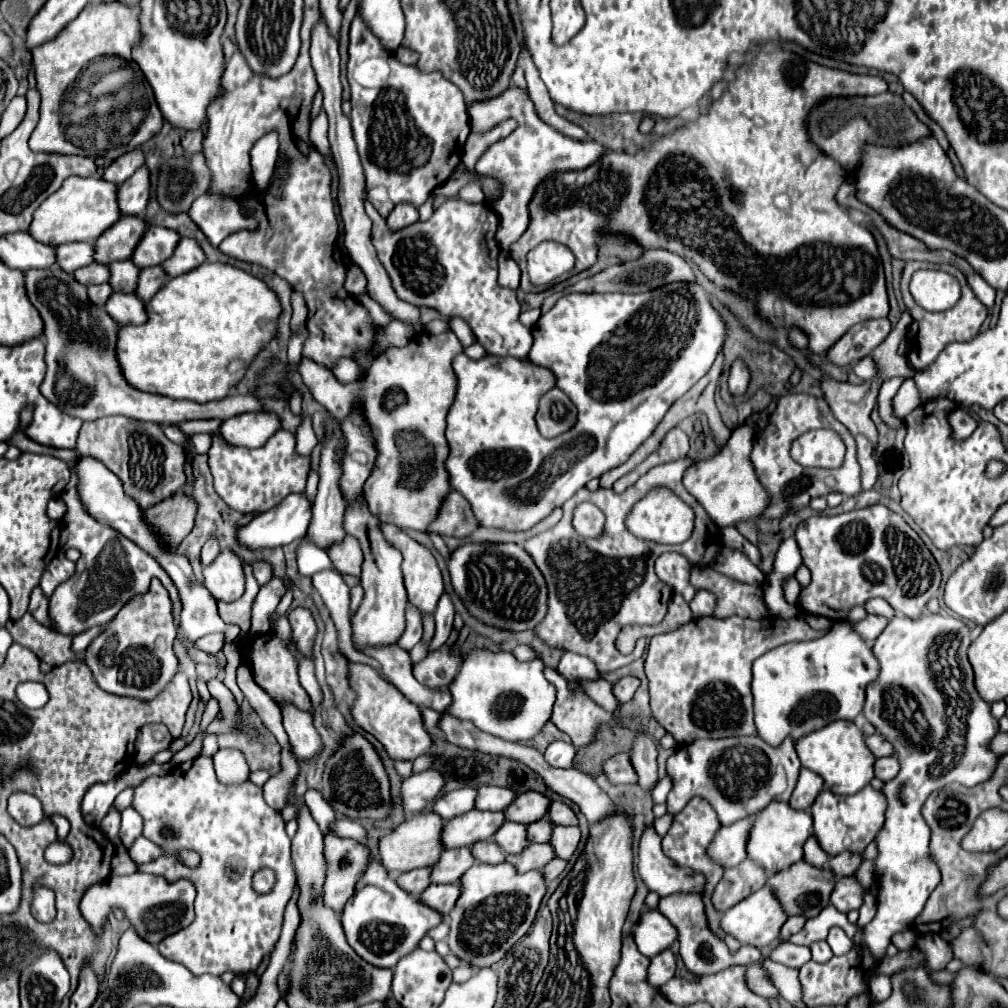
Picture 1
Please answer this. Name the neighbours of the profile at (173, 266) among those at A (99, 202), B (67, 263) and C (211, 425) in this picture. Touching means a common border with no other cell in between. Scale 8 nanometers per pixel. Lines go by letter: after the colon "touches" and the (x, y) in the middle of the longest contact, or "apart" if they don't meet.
A: apart
B: apart
C: apart

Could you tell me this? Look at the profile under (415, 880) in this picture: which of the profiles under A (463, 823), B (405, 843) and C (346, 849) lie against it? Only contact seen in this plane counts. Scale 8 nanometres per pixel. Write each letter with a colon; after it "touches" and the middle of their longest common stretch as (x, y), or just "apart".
A: apart
B: touches (413, 869)
C: apart

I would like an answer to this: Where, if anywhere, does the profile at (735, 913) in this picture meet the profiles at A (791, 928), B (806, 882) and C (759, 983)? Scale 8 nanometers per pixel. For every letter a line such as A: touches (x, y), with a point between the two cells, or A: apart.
A: touches (781, 927)
B: touches (777, 899)
C: apart

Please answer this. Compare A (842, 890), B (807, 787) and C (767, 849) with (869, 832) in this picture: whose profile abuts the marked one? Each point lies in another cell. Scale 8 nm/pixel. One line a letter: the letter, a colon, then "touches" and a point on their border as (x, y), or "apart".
A: apart
B: touches (815, 799)
C: touches (812, 820)

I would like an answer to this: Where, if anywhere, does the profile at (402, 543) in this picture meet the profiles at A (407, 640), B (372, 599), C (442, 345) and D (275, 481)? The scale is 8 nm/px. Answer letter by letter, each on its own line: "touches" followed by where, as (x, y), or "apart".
A: touches (416, 607)
B: touches (401, 562)
C: touches (396, 526)
D: apart

